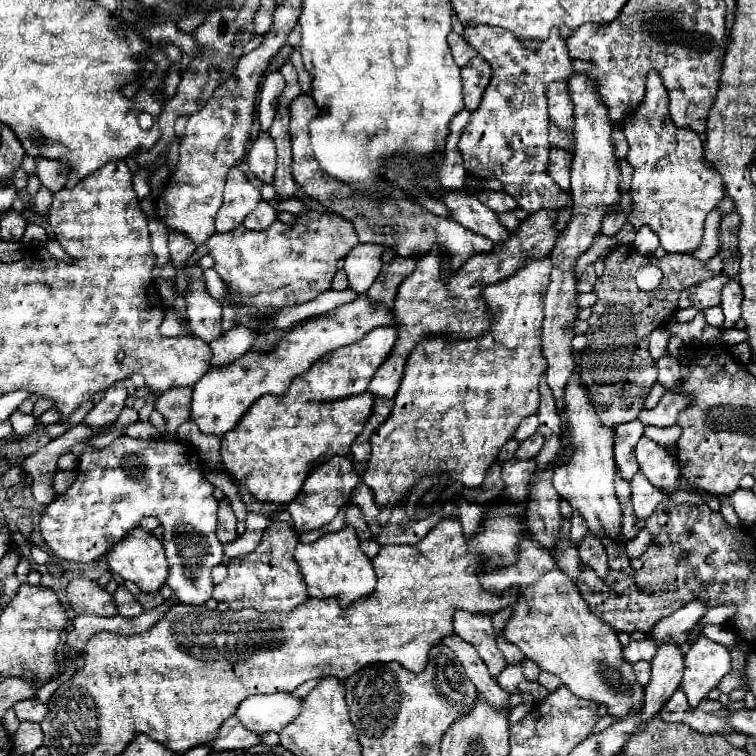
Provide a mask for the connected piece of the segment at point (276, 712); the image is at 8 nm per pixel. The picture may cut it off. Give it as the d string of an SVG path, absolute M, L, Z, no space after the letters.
M271 693L247 697L235 715L239 721L243 721L243 725L247 725L247 729L255 729L257 733L279 733L283 727L297 719L299 709L299 697L291 693Z

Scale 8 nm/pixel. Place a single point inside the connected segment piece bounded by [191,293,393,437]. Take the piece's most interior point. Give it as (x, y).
(220, 398)

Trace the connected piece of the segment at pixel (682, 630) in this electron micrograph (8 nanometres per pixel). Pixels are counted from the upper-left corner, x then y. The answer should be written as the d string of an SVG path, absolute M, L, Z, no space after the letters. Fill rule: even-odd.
M695 599L695 601L687 603L683 609L675 611L671 617L665 617L663 623L655 625L655 629L651 629L649 635L657 643L667 641L667 639L685 643L689 639L689 633L693 631L693 627L705 617L705 613L707 613L707 601Z

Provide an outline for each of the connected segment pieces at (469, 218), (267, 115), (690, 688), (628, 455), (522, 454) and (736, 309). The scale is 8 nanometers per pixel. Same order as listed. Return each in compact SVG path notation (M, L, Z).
M447 191L447 201L443 201L457 223L463 227L491 239L493 243L507 241L509 231L499 223L497 215L491 213L475 195L465 195L463 191Z
M269 73L265 77L261 93L259 93L259 107L257 107L261 131L269 131L273 117L277 113L277 99L279 99L283 87L285 87L285 81L283 81L281 73Z
M699 637L685 655L685 673L681 681L681 689L685 691L689 705L697 707L729 671L729 649L711 639Z
M637 419L631 423L623 423L615 429L615 461L619 475L625 481L631 481L633 475L639 471L635 461L635 445L643 437L645 425Z
M541 433L531 435L527 441L523 441L523 443L519 445L515 457L519 457L519 459L533 459L533 457L537 457L537 453L539 453L541 447L543 447L543 441L545 441L545 439L543 439Z
M731 279L721 293L721 309L725 313L725 323L723 323L721 331L733 329L735 323L741 319L741 301L743 301L741 285L735 279Z

